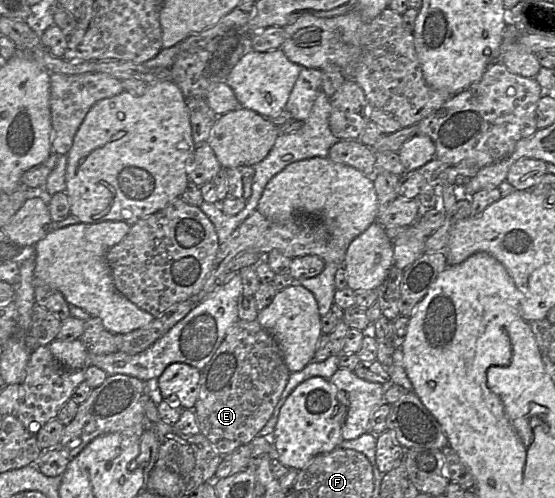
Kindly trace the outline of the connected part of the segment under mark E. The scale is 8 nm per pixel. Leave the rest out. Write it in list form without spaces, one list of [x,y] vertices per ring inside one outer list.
[[[238,320],[229,329],[210,361],[201,370],[199,396],[193,409],[200,433],[209,440],[219,455],[229,454],[258,436],[272,416],[290,373],[274,338],[257,320]]]

